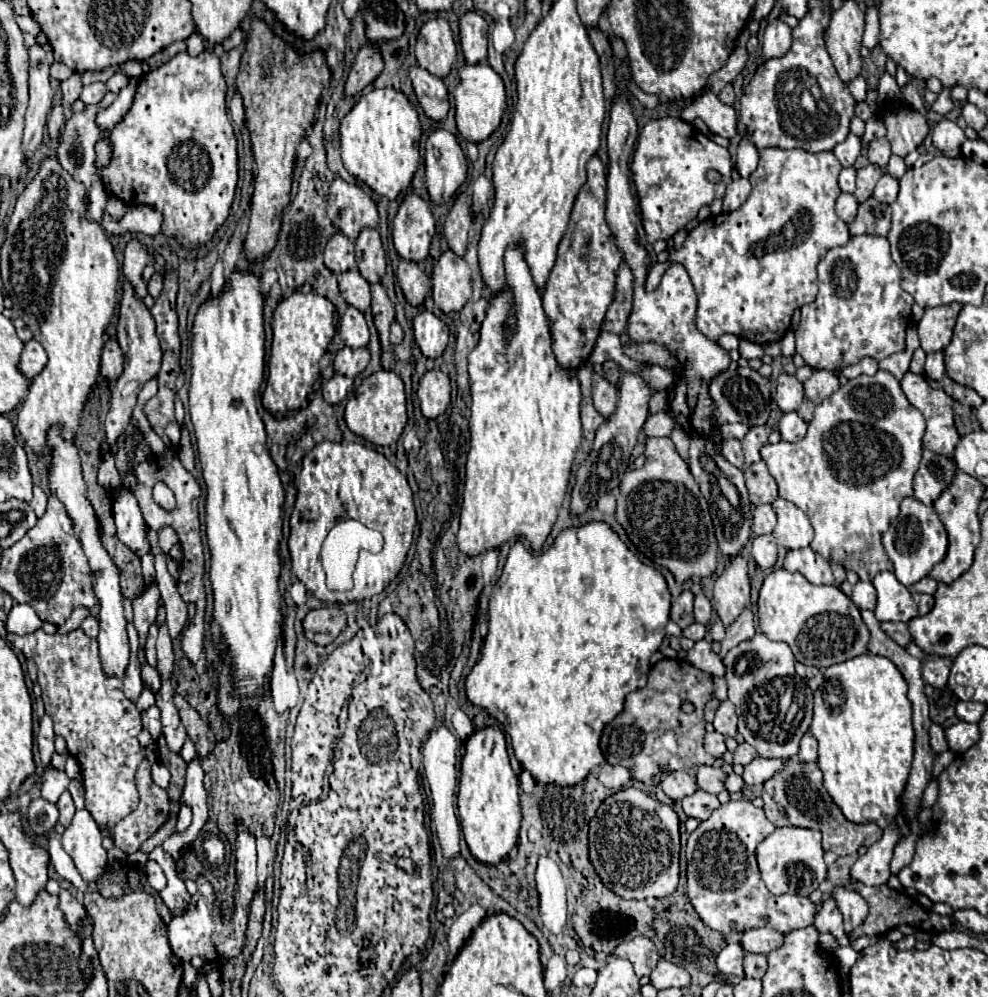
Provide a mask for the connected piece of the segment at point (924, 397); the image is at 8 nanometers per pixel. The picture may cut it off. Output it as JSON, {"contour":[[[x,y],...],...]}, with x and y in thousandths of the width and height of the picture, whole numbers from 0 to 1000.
{"contour":[[[921,372],[915,376],[911,386],[919,402],[937,420],[937,434],[933,440],[935,448],[962,458],[968,444],[972,442],[970,432],[966,428],[966,400],[960,398],[953,390],[943,390],[935,376],[927,376]]]}

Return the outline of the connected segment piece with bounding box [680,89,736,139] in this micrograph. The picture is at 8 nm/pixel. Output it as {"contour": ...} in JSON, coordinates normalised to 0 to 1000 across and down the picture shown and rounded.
{"contour":[[[719,89],[711,91],[711,95],[704,97],[700,101],[700,105],[690,111],[688,117],[692,121],[698,121],[698,123],[704,117],[709,117],[721,133],[735,137],[735,139],[741,139],[745,135],[745,111],[743,111],[743,107],[729,103],[727,97]]]}

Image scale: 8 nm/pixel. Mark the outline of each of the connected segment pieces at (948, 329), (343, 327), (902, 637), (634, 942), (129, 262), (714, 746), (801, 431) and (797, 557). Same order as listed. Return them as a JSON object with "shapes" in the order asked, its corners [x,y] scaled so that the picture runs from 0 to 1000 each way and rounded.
{"shapes":[[[[962,306],[937,310],[929,324],[929,338],[937,354],[955,352],[962,346],[969,317]]],[[[352,306],[352,310],[348,312],[346,320],[344,320],[344,336],[348,340],[348,344],[356,350],[362,350],[362,348],[370,348],[372,342],[374,342],[374,334],[372,334],[372,326],[370,326],[370,320],[368,316]]],[[[893,625],[893,631],[895,631],[909,647],[913,647],[913,649],[917,649],[917,647],[923,643],[919,625]]],[[[642,940],[638,944],[628,946],[621,952],[621,958],[636,962],[642,968],[642,974],[644,974],[646,980],[658,978],[660,972],[664,970],[664,966],[666,966],[666,962],[668,962],[664,948],[656,940]]],[[[132,242],[128,246],[128,252],[126,252],[126,276],[134,284],[136,294],[142,300],[146,300],[150,296],[148,284],[144,282],[144,272],[150,266],[150,260],[152,260],[152,256],[150,256],[150,252],[148,252],[148,248],[144,244]]],[[[715,735],[713,739],[713,751],[721,757],[721,759],[731,759],[733,753],[735,753],[735,747],[733,747],[733,737],[731,735]]],[[[794,414],[789,424],[787,424],[787,430],[789,430],[794,442],[806,444],[806,442],[812,442],[816,438],[818,424],[812,418],[808,418],[808,414]]],[[[820,549],[798,553],[798,557],[794,561],[794,571],[812,575],[824,587],[846,587],[850,591],[850,585],[844,581],[838,563],[832,561]]]]}

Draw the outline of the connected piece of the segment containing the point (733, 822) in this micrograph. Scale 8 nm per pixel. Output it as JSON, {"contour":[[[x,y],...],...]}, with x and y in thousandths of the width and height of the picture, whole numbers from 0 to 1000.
{"contour":[[[757,801],[737,803],[729,807],[709,829],[698,836],[694,846],[696,862],[696,896],[709,922],[723,934],[757,934],[779,930],[789,936],[800,936],[822,928],[826,908],[818,900],[781,898],[769,882],[765,866],[765,850],[785,829],[773,819],[773,813]]]}

